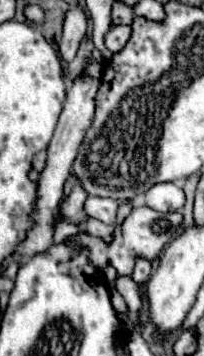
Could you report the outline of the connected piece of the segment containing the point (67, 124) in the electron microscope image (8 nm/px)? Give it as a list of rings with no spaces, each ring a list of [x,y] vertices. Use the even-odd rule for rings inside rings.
[[[79,75],[79,77],[73,79],[71,87],[67,87],[65,105],[63,105],[59,123],[55,127],[55,135],[53,135],[53,139],[49,143],[49,149],[47,149],[47,153],[49,153],[47,155],[47,167],[43,169],[43,173],[39,177],[37,205],[35,205],[35,211],[33,211],[35,227],[29,231],[27,239],[17,245],[17,253],[25,255],[25,257],[33,257],[33,255],[37,255],[41,251],[47,251],[49,245],[51,245],[51,237],[53,237],[53,229],[51,229],[51,225],[53,225],[53,213],[59,207],[59,201],[63,197],[63,183],[65,183],[65,179],[71,173],[71,165],[73,165],[73,161],[77,157],[79,145],[85,139],[85,129],[89,129],[89,125],[93,121],[95,95],[97,95],[99,85],[101,85],[99,79],[93,79],[89,75]]]

